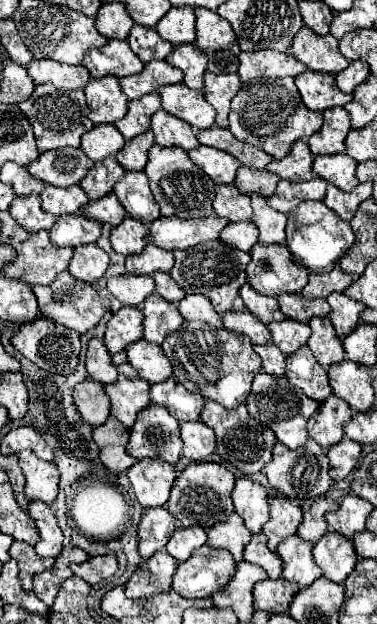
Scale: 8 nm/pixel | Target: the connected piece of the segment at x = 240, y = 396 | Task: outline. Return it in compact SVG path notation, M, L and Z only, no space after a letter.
M199 321L183 323L177 331L167 335L161 347L171 361L173 377L179 383L205 399L221 403L225 409L235 409L245 403L247 395L251 393L253 377L261 369L261 359L247 339Z

